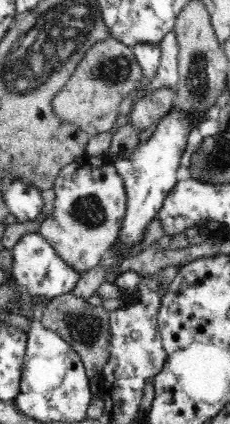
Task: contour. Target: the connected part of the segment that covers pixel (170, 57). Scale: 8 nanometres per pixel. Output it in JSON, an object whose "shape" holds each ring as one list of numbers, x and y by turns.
{"shape":[[176,30,166,34,164,41,160,47,160,67,152,82,152,85,148,88,159,88,161,84,168,84,171,88,175,88,175,82,177,79,178,70,178,34]]}

